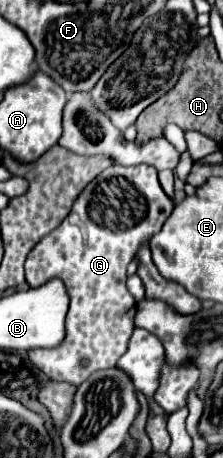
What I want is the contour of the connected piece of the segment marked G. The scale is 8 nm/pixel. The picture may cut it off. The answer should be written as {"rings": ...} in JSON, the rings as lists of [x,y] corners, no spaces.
{"rings":[[[113,164],[107,170],[103,170],[93,182],[89,182],[89,186],[77,196],[65,222],[51,234],[47,234],[41,242],[37,242],[35,248],[29,252],[25,262],[25,278],[29,286],[41,286],[49,278],[57,276],[63,280],[71,298],[65,324],[67,336],[63,344],[49,350],[29,352],[29,360],[51,380],[79,386],[93,372],[115,366],[117,360],[127,352],[129,338],[135,330],[135,298],[127,290],[127,266],[135,258],[135,250],[141,244],[149,242],[149,238],[153,238],[161,230],[171,210],[173,202],[161,190],[157,170],[153,166],[137,164],[125,168]]]}

